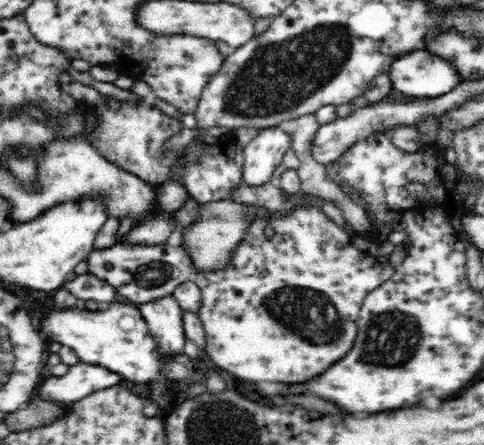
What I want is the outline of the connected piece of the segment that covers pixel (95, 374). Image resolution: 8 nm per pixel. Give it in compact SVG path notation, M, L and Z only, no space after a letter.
M79 363L69 368L69 371L61 376L54 377L49 376L46 380L41 380L40 384L35 391L36 398L60 401L63 403L73 403L80 400L82 397L88 396L97 390L110 388L110 386L116 386L123 379L121 375L117 375L115 372L108 369L98 368L98 366L87 366L85 363Z

